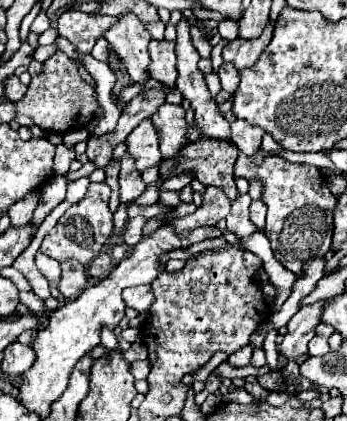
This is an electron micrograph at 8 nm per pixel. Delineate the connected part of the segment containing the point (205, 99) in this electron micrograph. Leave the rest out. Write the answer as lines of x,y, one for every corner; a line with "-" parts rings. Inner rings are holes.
183,17
179,23
177,23
177,69
179,69
179,77
177,77
177,83
175,87
183,93
183,97
191,103
191,109
195,111
195,121
201,129
201,133
205,137
213,137
213,139
225,139
229,141
229,121
223,117
223,113
219,111
217,107
217,101
213,99
219,91
221,91
221,83
219,83
219,77
217,73
209,73
207,75
207,85
205,85
205,75
199,71
197,67
197,61
201,59
197,49
193,47
191,39
189,39
189,21
-
211,91
211,93
209,93
-
213,95
213,97
211,97

